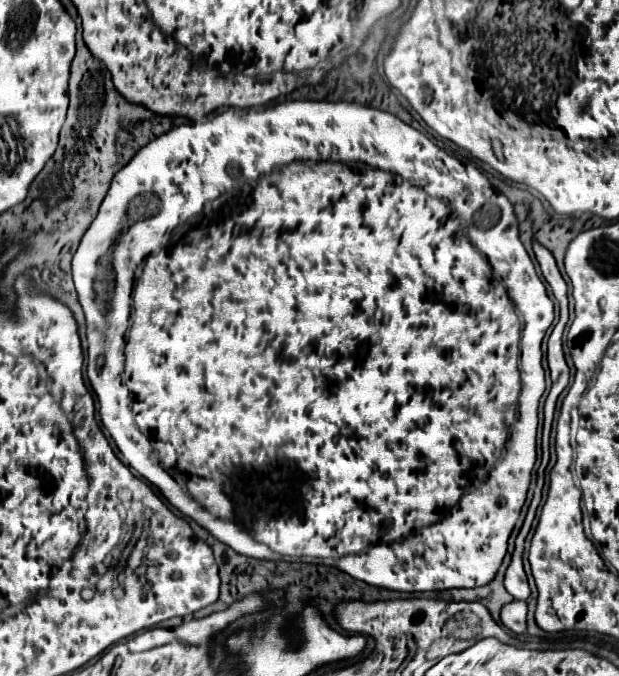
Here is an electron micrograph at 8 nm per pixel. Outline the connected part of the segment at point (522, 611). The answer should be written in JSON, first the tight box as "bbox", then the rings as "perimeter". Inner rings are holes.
{"bbox":[502,600,526,634],"perimeter":[[[514,600],[502,608],[502,624],[512,630],[514,634],[524,634],[526,632],[526,602]]]}

